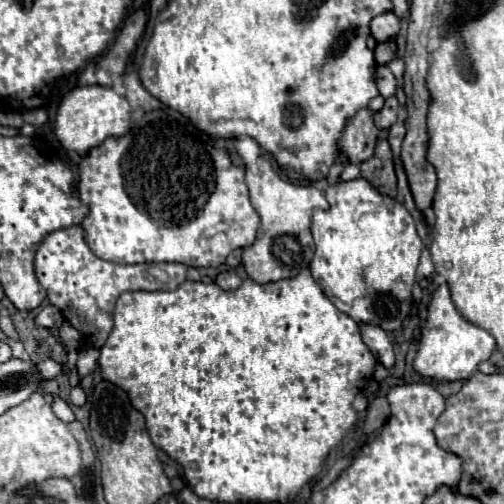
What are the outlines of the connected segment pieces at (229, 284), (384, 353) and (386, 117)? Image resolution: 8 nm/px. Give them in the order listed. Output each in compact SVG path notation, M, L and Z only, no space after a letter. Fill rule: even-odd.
M230 269L230 271L222 271L222 273L216 277L216 283L218 283L218 287L222 287L224 291L232 291L232 289L238 289L238 287L240 287L240 277L236 275L234 269Z
M360 323L360 333L362 333L362 341L372 351L372 355L384 367L392 367L394 353L392 353L392 341L390 341L388 333L384 329L380 329L378 325L368 325L368 323Z
M388 97L384 107L380 111L376 111L374 121L380 129L388 129L394 121L398 119L398 99L396 97Z

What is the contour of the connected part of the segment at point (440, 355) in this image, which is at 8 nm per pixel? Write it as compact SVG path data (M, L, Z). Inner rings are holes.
M446 283L440 285L434 293L434 299L428 305L428 317L426 325L422 327L420 349L414 359L416 373L436 381L468 379L482 361L490 359L494 349L496 349L496 339L486 329L476 327L474 323L464 319L450 299L448 285Z

